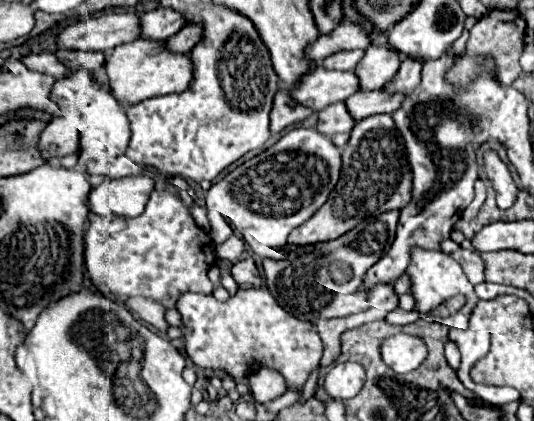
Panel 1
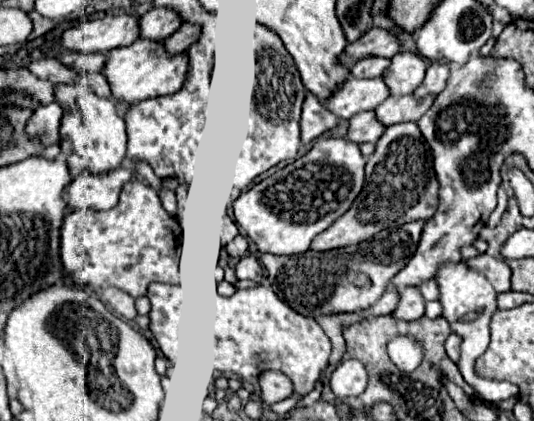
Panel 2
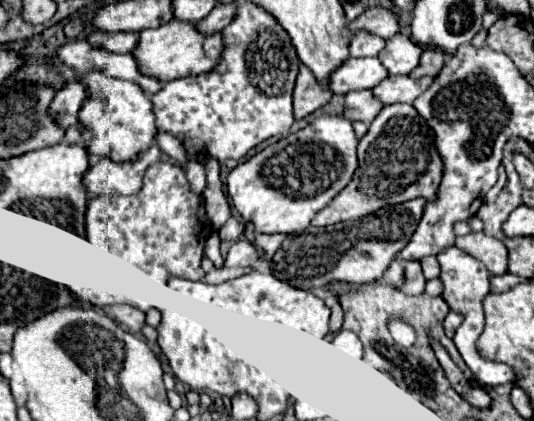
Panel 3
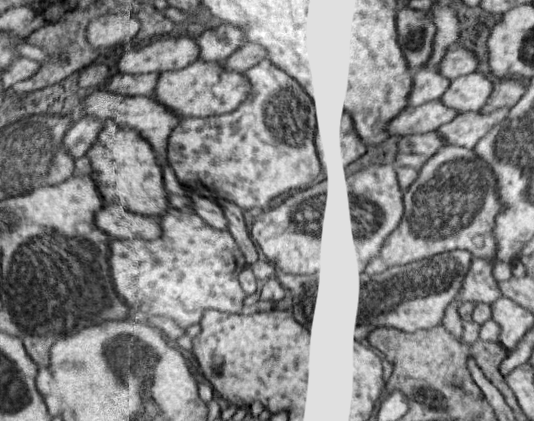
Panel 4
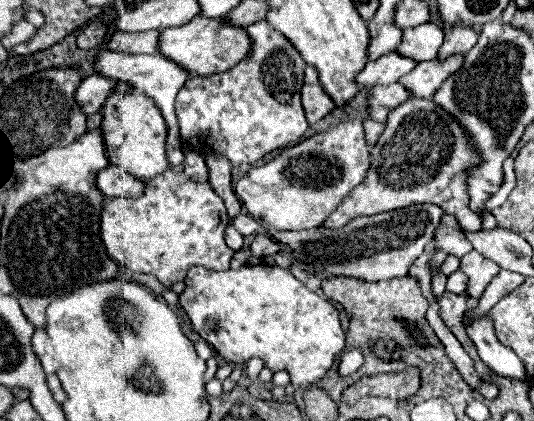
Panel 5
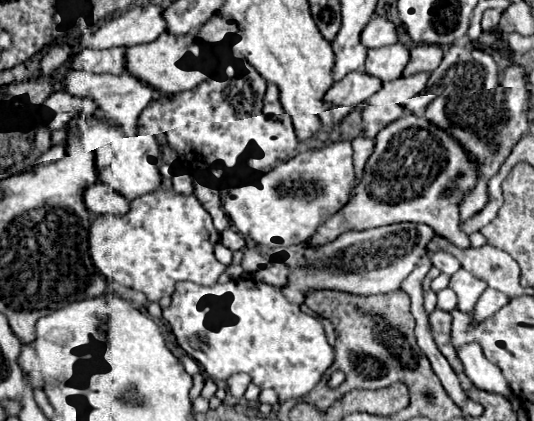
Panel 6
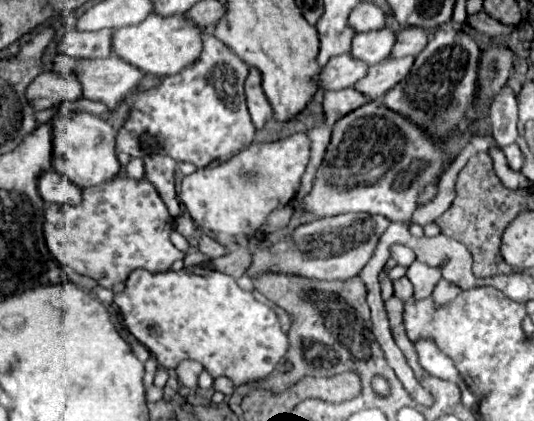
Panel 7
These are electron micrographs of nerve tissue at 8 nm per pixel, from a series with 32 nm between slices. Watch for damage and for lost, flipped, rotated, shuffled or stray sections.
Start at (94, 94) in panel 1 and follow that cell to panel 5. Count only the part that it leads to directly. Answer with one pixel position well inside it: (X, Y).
(135, 135)

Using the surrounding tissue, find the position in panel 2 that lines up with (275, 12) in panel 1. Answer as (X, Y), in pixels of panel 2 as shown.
(302, 21)

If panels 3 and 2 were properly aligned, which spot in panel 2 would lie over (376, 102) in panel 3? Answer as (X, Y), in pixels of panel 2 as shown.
(382, 122)

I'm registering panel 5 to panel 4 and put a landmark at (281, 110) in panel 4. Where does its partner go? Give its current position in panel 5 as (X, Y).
(274, 67)

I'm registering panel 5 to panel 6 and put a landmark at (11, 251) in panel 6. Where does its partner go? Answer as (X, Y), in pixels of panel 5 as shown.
(22, 237)

